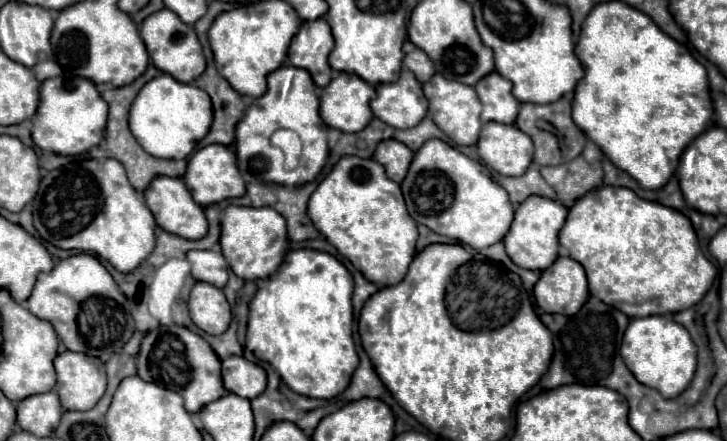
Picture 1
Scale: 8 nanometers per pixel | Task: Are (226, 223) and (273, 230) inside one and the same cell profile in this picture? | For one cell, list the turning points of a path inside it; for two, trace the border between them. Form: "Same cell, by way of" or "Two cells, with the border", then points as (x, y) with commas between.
Same cell, by way of (240, 230), (270, 226)

